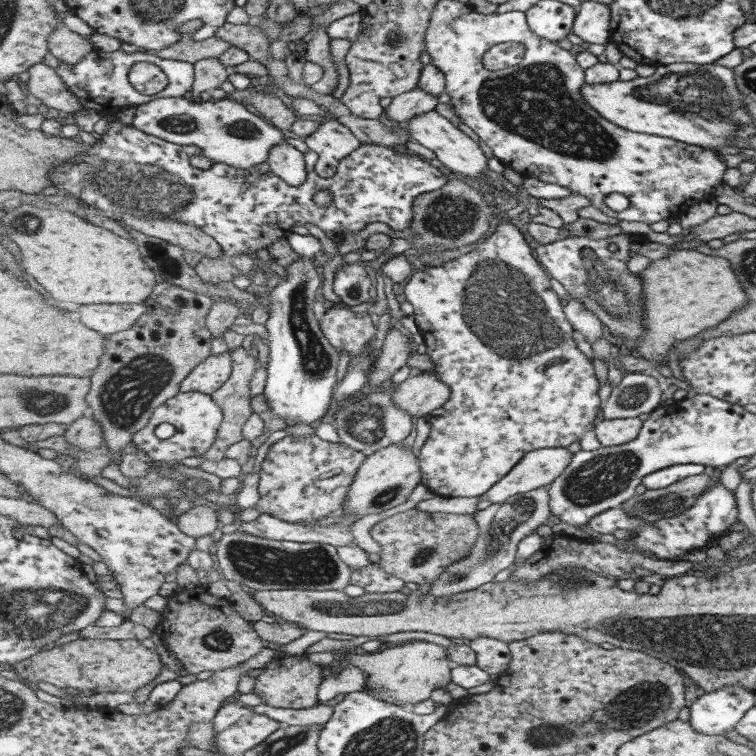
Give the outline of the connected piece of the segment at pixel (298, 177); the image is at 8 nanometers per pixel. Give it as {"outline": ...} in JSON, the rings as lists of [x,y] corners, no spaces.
{"outline":[[[283,142],[273,146],[269,154],[269,166],[273,173],[279,175],[290,186],[301,186],[308,179],[307,163],[305,153],[301,153],[295,146]]]}

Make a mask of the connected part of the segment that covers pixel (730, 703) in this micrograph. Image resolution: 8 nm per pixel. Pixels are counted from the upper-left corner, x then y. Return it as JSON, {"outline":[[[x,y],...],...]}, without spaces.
{"outline":[[[726,685],[717,691],[705,693],[689,707],[689,724],[699,734],[727,734],[743,714],[753,707],[754,694],[740,687]]]}

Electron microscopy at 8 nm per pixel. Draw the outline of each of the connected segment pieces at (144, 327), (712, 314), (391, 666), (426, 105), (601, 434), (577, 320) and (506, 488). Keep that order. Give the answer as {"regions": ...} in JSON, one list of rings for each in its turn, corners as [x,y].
{"regions":[[[[160,281],[146,302],[149,310],[131,329],[107,335],[107,350],[101,358],[101,370],[93,376],[93,390],[87,394],[89,415],[103,425],[105,449],[109,453],[125,452],[133,435],[144,429],[155,409],[180,393],[184,380],[211,356],[213,331],[208,329],[208,315],[216,298],[207,293],[187,290],[169,281]]],[[[685,247],[662,260],[651,262],[639,275],[645,287],[643,301],[648,328],[635,350],[647,360],[660,362],[671,344],[720,325],[747,304],[745,291],[733,275],[728,260],[719,255],[693,252]]],[[[411,641],[391,648],[384,646],[374,653],[350,651],[339,658],[346,658],[350,665],[357,666],[366,678],[366,686],[372,688],[374,697],[411,709],[413,704],[429,700],[433,690],[445,689],[452,683],[455,665],[448,658],[447,648],[426,641]]],[[[417,87],[413,88],[411,92],[392,99],[392,102],[386,108],[386,112],[391,120],[395,120],[399,124],[407,124],[411,118],[415,118],[423,112],[435,110],[437,104],[439,104],[437,96],[431,96],[431,93]]],[[[641,418],[603,419],[596,428],[597,438],[602,446],[621,446],[633,442],[644,425]]],[[[569,293],[569,301],[565,305],[565,313],[568,315],[569,322],[572,323],[575,333],[583,336],[589,343],[597,342],[605,336],[602,321],[587,310],[583,302],[579,302],[573,294]]],[[[567,448],[531,450],[507,476],[477,497],[492,504],[503,503],[513,495],[551,485],[572,464],[572,459],[573,453]]]]}

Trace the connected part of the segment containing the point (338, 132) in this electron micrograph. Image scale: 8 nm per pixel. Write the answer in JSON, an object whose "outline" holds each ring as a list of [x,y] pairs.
{"outline":[[[336,118],[326,119],[311,136],[304,138],[309,151],[317,153],[316,171],[324,178],[334,178],[343,158],[359,147],[360,141]]]}

